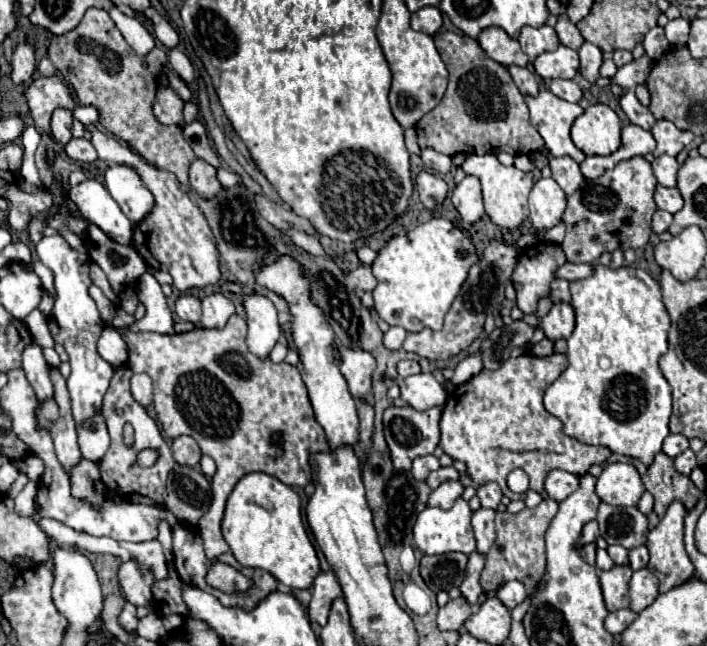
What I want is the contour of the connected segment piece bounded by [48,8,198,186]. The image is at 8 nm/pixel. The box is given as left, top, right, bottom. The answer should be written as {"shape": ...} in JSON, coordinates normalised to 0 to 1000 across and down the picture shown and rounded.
{"shape":[[[124,12],[119,28],[116,28],[116,34],[105,46],[99,46],[91,56],[79,56],[71,65],[68,90],[76,96],[79,111],[105,136],[110,158],[116,164],[127,164],[130,161],[130,164],[136,164],[141,170],[141,195],[147,201],[153,201],[164,214],[175,217],[207,251],[212,251],[215,257],[221,257],[226,263],[243,266],[252,276],[255,285],[266,288],[266,260],[269,260],[272,248],[277,248],[280,241],[272,235],[269,223],[260,217],[255,195],[246,195],[246,192],[243,195],[232,195],[232,192],[226,192],[221,186],[221,180],[215,173],[215,158],[218,158],[218,149],[221,149],[223,121],[226,121],[226,111],[229,111],[232,99],[238,96],[235,80],[229,74],[218,74],[207,87],[198,87],[190,77],[184,84],[184,71],[178,68],[175,56],[164,43],[164,37],[153,25],[153,19],[144,15],[144,12]]]}

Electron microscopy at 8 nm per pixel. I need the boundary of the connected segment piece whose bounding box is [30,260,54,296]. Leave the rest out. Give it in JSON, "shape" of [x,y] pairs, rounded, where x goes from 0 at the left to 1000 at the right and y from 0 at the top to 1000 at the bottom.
{"shape":[[[45,402],[45,406],[42,406],[42,412],[45,412],[45,418],[57,427],[57,433],[59,433],[59,440],[62,440],[62,446],[76,458],[76,430],[74,430],[74,418],[71,418],[71,415],[65,415],[57,402]]]}

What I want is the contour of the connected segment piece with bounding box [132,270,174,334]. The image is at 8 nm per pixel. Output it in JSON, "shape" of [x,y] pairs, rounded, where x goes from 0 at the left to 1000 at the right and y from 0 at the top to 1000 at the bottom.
{"shape":[[[212,418],[198,427],[198,467],[207,474],[207,489],[195,495],[187,511],[209,511],[223,517],[243,517],[246,514],[246,495],[235,474],[235,461],[229,455],[229,446],[218,424]]]}

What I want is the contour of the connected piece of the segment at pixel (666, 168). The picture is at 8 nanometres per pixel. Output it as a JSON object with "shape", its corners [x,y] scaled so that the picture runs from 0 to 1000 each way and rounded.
{"shape":[[[931,241],[922,251],[922,263],[925,263],[925,272],[928,272],[934,288],[945,288],[945,291],[956,288],[956,269],[959,269],[956,245],[950,245],[950,241]]]}

